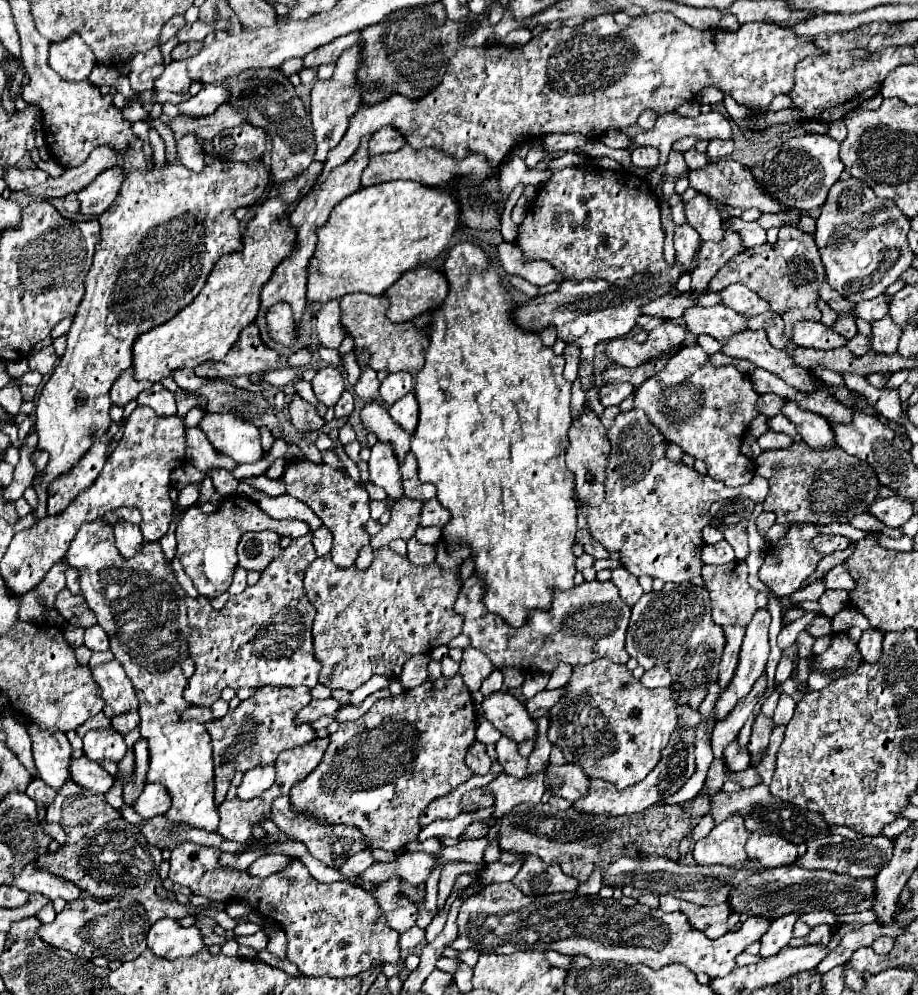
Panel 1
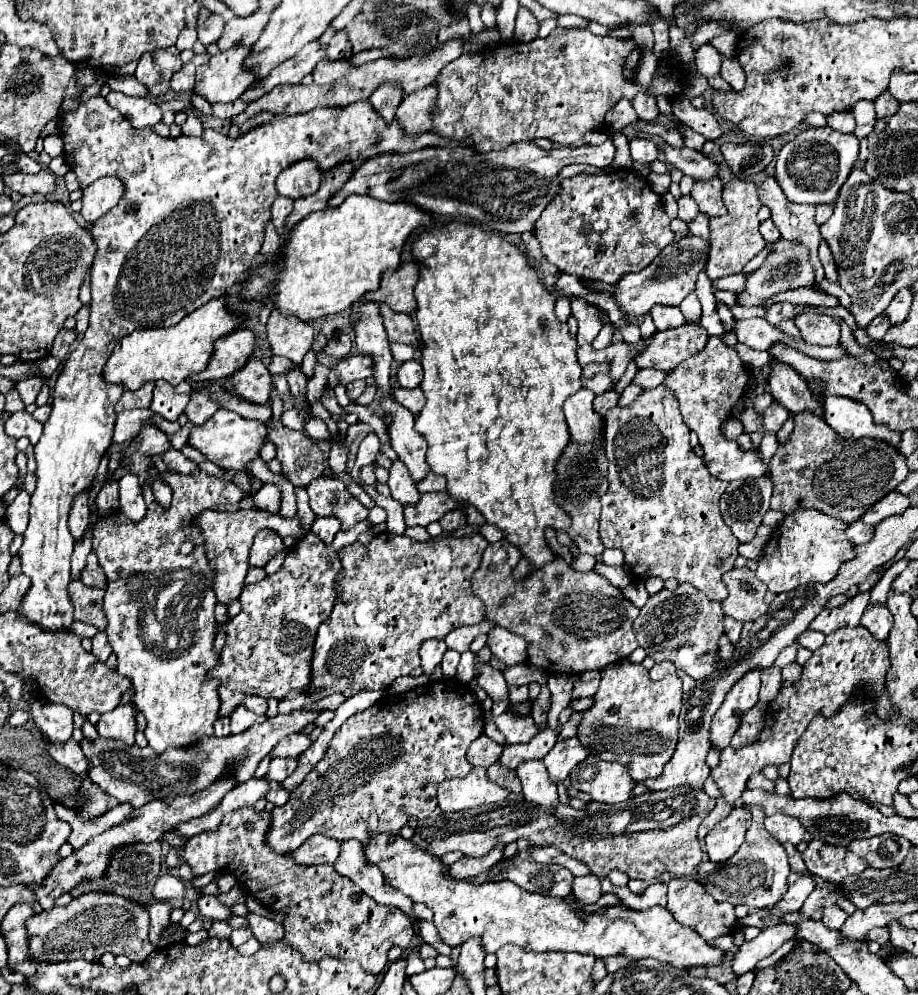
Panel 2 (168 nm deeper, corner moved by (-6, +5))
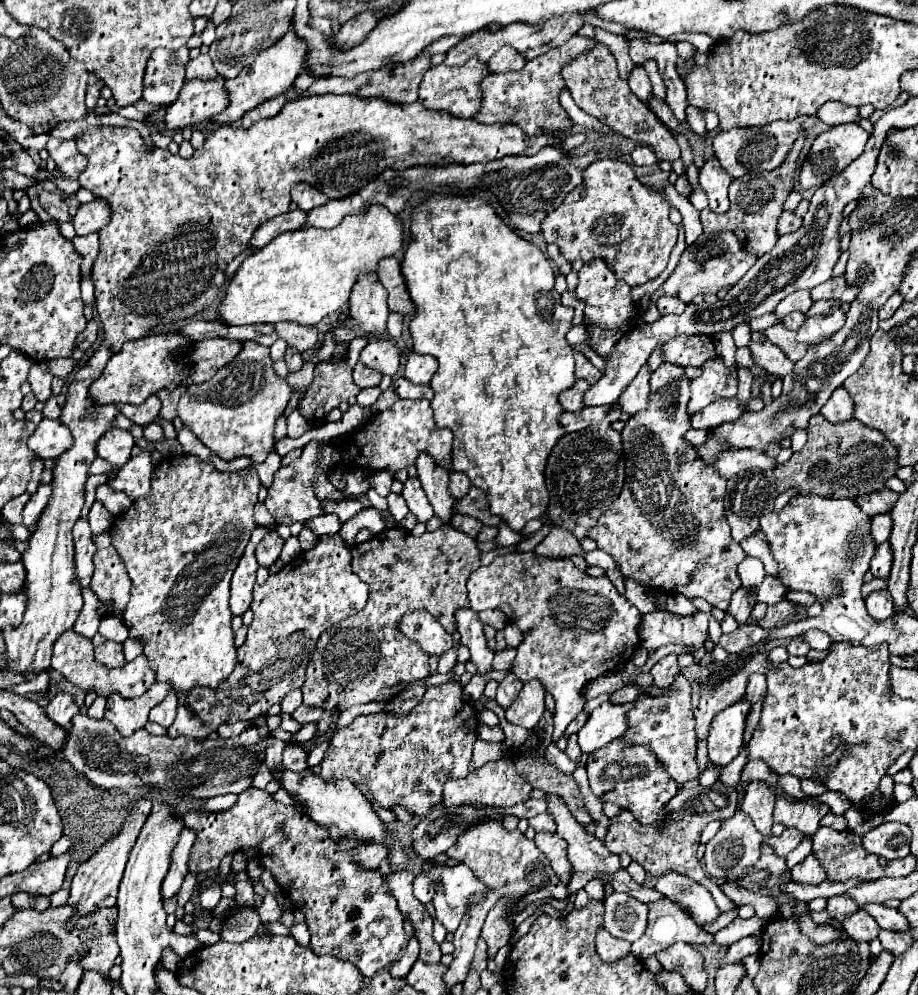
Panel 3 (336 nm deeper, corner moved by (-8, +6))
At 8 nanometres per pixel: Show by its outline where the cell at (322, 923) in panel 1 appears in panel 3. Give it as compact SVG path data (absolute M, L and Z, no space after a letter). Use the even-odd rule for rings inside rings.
M253 786L241 792L237 804L225 812L189 812L185 826L197 832L189 856L189 870L193 874L215 870L225 856L239 850L251 848L257 852L263 870L271 872L277 886L289 894L293 908L305 914L313 954L329 954L351 962L361 968L367 978L399 958L401 946L405 944L405 918L395 898L385 892L381 872L361 870L351 860L351 850L359 844L357 840L333 842L323 826L301 816L295 806L283 806L275 802L267 790Z

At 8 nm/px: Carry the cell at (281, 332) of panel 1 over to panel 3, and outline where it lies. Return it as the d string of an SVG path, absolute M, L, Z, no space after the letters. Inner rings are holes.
M279 322L277 336L287 342L289 348L295 348L299 354L315 348L319 340L319 330L315 326L299 326L295 322Z

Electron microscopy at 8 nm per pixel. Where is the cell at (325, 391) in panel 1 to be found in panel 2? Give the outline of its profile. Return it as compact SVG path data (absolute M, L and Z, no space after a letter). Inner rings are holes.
M349 355L333 369L339 373L341 385L349 385L355 379L373 377L373 359L369 355Z

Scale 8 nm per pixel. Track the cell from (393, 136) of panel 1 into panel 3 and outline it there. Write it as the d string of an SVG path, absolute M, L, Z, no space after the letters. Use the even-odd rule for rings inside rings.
M471 58L467 64L463 66L433 66L429 68L429 72L425 74L421 88L419 88L419 104L423 104L427 110L435 110L435 112L449 112L457 118L473 118L479 110L479 100L481 100L481 90L479 90L479 82L481 78L485 78L489 74L489 68L485 62Z

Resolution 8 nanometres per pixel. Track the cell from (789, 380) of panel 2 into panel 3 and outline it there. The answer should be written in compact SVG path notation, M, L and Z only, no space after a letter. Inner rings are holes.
M751 332L749 350L751 350L755 364L763 366L767 370L767 374L771 374L775 378L783 378L793 370L793 362L777 346L773 346L763 336L763 332Z

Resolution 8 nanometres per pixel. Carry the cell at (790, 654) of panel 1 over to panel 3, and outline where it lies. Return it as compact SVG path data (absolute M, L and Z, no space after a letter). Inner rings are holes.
M889 542L879 544L879 546L877 546L877 552L875 552L873 560L871 560L871 572L873 572L873 576L875 576L875 578L887 578L887 576L889 576L891 562L893 562L893 556L891 556Z

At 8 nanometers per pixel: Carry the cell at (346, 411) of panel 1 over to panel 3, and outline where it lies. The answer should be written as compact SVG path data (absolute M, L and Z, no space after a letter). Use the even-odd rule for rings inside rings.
M357 362L357 366L353 368L353 382L355 382L359 388L371 388L371 386L377 386L379 380L381 380L381 374L375 372L375 370L365 368L361 362Z

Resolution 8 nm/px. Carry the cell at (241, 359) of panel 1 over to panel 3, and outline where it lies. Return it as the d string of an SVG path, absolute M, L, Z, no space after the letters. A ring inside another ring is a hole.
M209 338L197 342L191 354L195 362L195 370L183 384L189 386L189 384L201 384L205 380L211 380L213 372L229 364L239 352L241 352L241 342L227 340L227 338Z

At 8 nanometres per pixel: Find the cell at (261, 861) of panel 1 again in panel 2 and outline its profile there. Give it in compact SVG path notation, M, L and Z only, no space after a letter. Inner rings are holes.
M313 837L311 841L305 841L299 849L293 851L295 861L305 865L323 865L323 863L335 863L339 857L341 843L329 837Z

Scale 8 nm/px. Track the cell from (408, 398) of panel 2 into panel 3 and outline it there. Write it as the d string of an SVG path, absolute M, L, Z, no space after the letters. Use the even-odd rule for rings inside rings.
M397 378L395 380L395 392L397 392L399 398L411 398L411 400L415 400L415 398L427 398L427 400L431 400L433 398L431 386L413 384L407 378Z

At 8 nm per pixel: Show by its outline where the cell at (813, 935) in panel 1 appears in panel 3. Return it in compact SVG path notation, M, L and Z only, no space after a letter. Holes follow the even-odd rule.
M843 894L843 896L833 896L827 900L827 912L829 916L833 916L833 920L843 924L843 920L853 916L853 912L859 912L859 906L851 898L847 898L847 894Z

